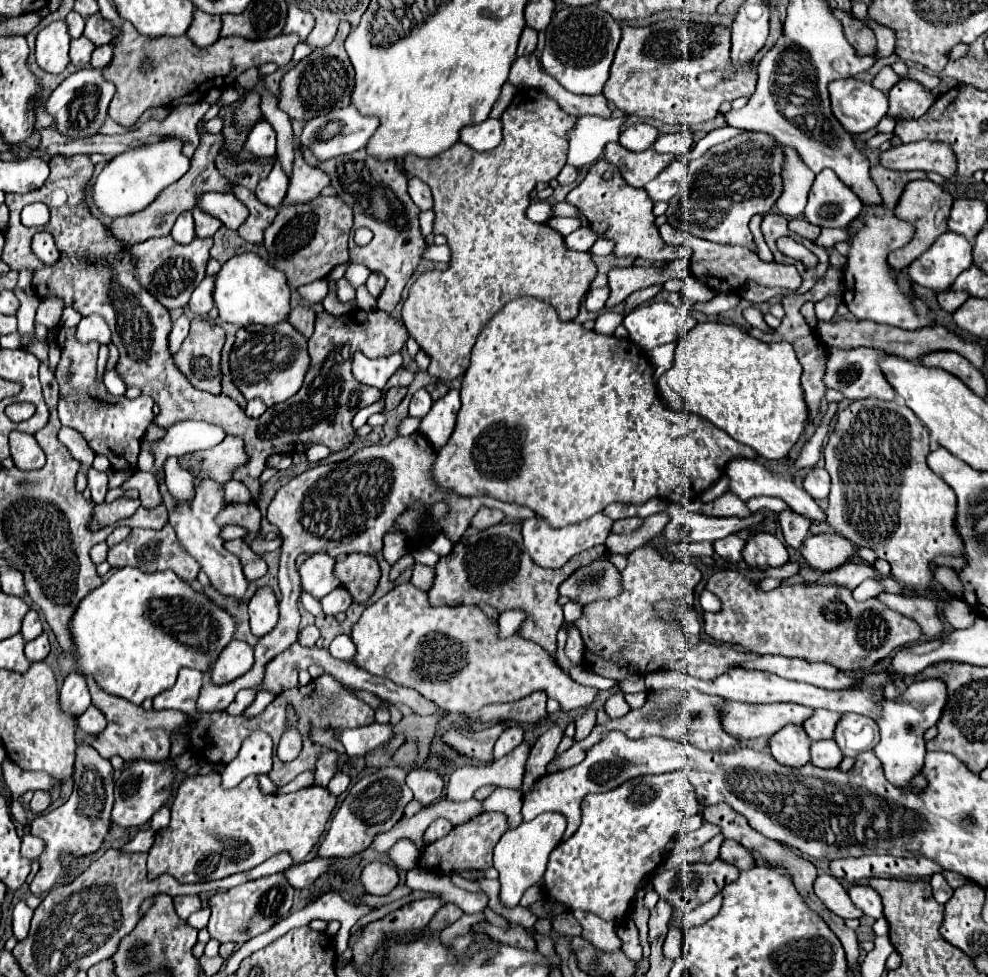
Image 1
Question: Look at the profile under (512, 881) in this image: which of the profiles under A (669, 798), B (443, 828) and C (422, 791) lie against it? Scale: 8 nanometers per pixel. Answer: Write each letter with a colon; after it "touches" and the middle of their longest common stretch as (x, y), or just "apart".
A: touches (548, 860)
B: apart
C: apart

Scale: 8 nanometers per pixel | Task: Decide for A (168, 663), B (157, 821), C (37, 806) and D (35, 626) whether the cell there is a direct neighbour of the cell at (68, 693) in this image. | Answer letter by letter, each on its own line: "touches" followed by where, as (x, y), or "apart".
A: touches (77, 670)
B: apart
C: apart
D: apart

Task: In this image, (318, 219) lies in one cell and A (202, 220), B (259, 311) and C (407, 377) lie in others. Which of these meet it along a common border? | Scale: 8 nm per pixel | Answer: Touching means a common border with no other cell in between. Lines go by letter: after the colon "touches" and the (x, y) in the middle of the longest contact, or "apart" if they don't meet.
A: apart
B: touches (282, 271)
C: apart

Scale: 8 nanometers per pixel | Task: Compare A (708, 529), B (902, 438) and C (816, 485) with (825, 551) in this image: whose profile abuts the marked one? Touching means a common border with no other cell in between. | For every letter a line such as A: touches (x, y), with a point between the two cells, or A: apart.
A: apart
B: touches (844, 537)
C: apart

